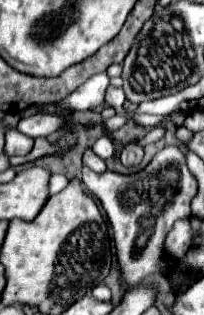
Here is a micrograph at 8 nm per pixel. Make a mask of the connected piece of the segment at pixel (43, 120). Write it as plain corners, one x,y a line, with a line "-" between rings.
32,115
32,117
22,117
20,123
16,125
16,129
32,139
36,137
48,137
56,131
60,131
62,127
66,127
64,119
62,117
56,117
56,115

